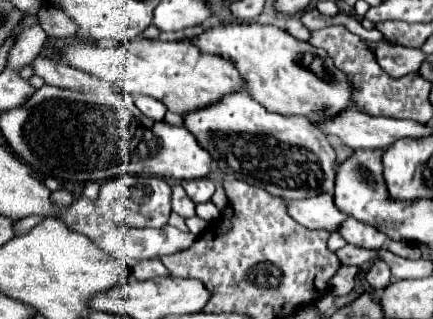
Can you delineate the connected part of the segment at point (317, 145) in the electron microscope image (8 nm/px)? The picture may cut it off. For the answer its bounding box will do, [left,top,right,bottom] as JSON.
[183,92,335,198]

